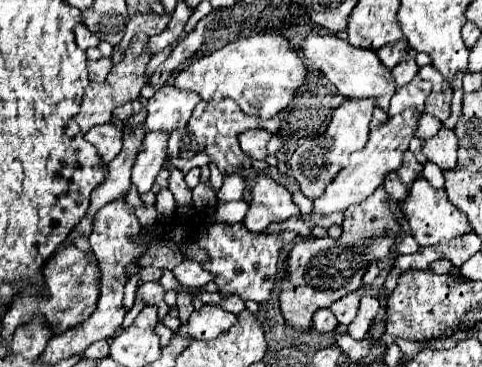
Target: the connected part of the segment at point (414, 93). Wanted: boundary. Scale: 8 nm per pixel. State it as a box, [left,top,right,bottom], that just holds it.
[387,77,431,117]

